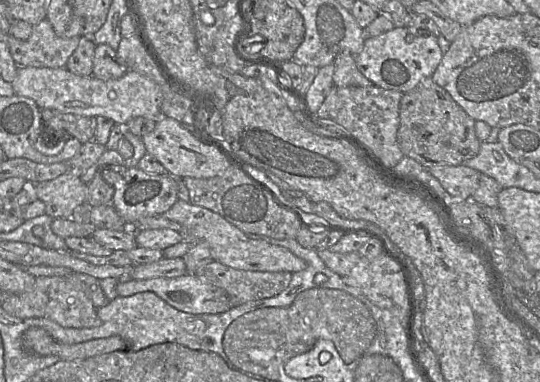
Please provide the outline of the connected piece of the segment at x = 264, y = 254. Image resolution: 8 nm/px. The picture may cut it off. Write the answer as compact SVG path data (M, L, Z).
M178 199L163 215L182 225L183 241L190 242L192 245L196 242L206 242L212 259L231 268L253 272L295 273L307 267L303 259L294 255L287 248L252 239L221 215L207 208Z

